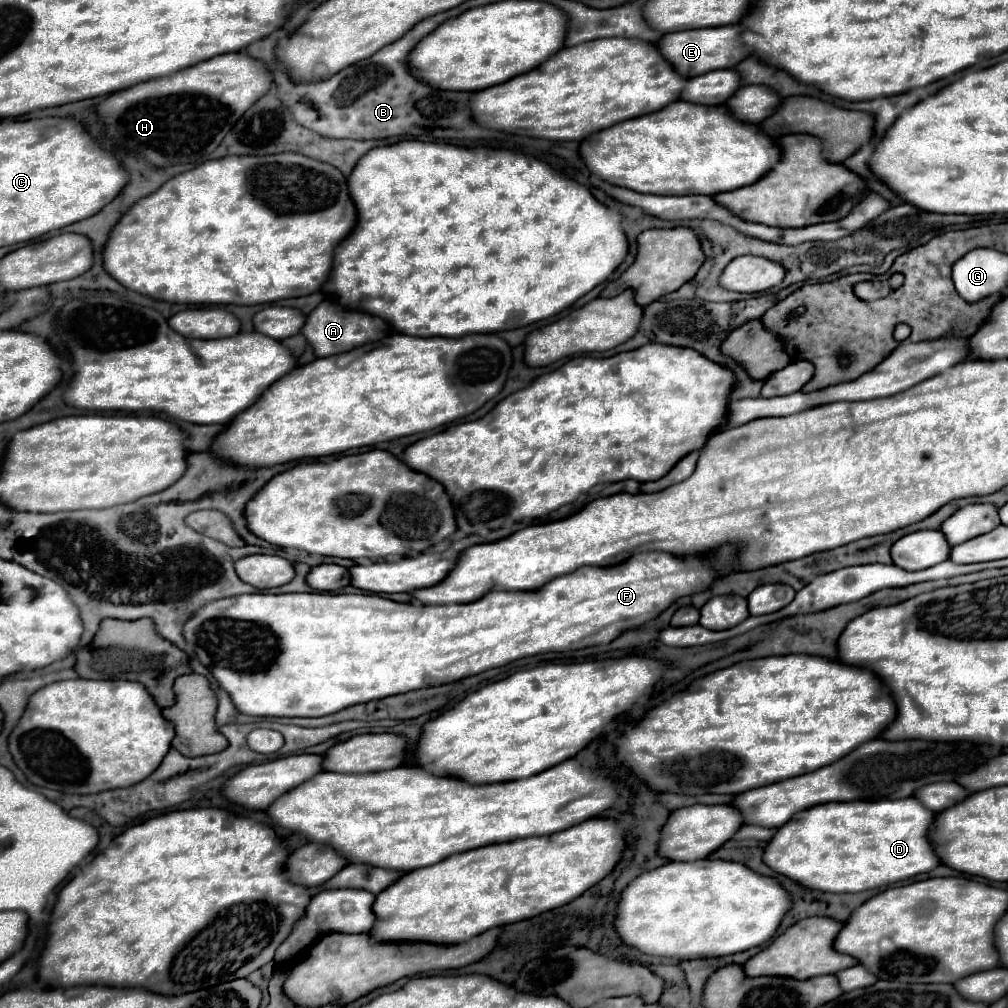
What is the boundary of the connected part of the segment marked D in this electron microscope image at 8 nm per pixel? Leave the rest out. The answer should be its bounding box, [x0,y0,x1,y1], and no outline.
[763,797,941,893]

